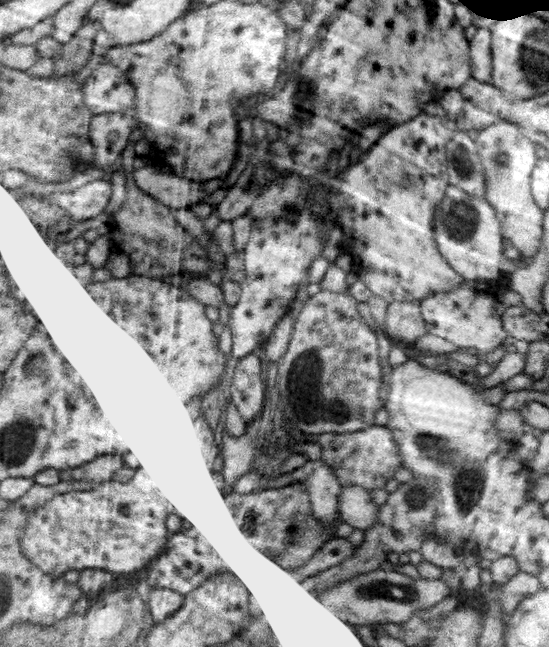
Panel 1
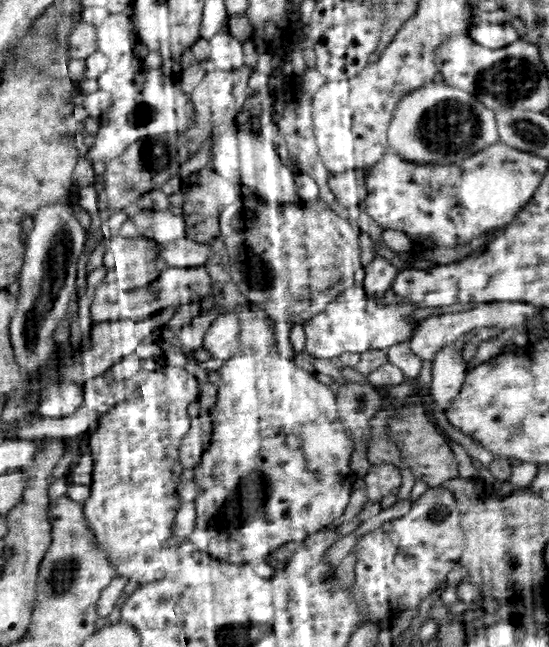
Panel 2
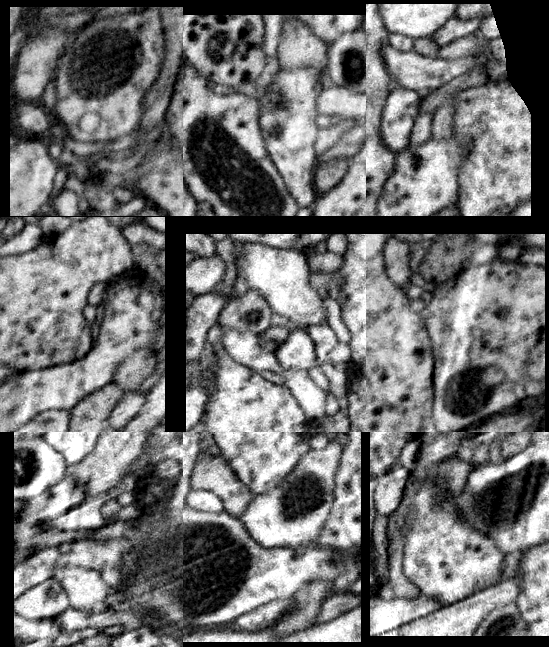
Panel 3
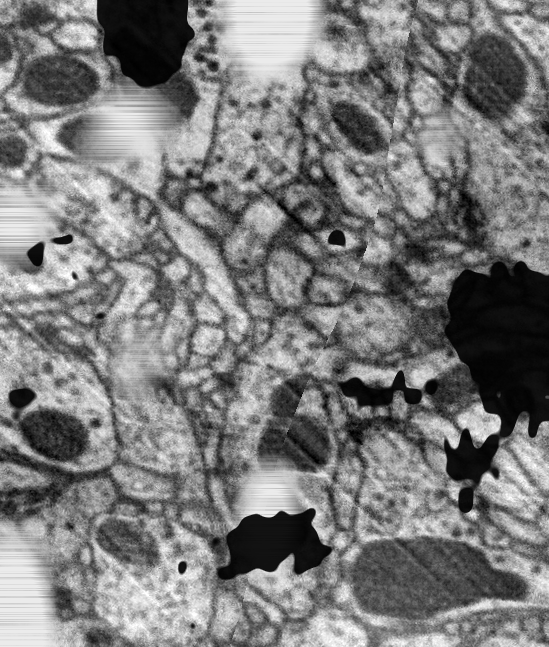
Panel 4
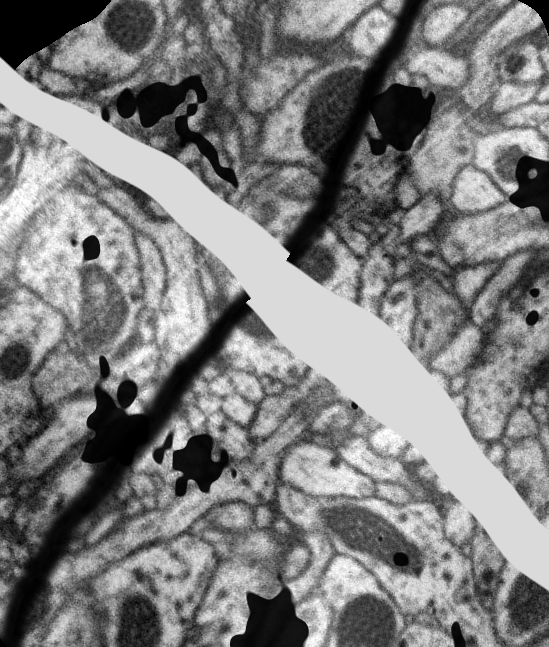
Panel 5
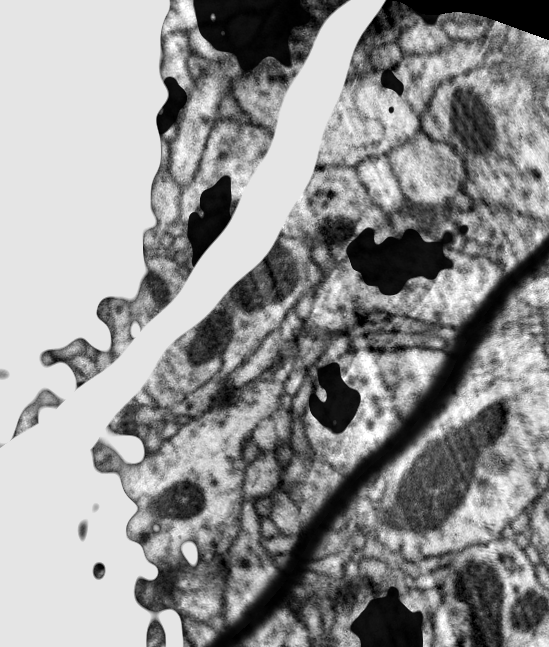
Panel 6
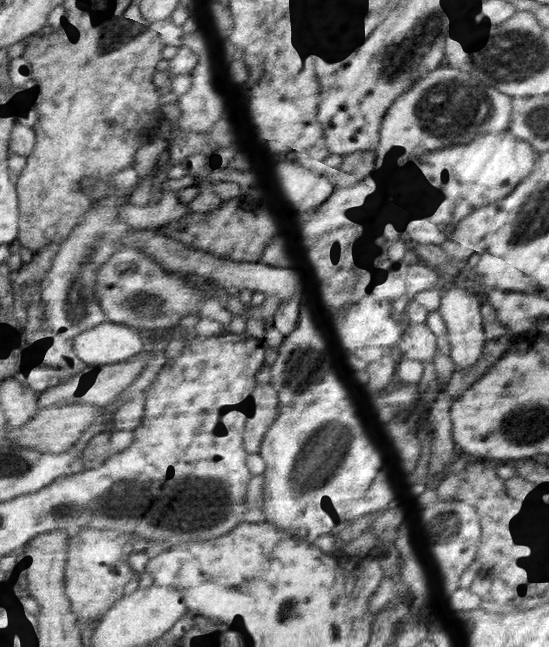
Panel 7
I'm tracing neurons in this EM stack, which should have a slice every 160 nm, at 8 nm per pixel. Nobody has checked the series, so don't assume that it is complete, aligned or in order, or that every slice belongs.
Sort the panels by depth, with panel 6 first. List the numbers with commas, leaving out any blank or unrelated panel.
6, 1, 2, 7, 4, 5, 3

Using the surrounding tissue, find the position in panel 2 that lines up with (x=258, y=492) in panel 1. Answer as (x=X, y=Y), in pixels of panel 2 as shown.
(x=157, y=314)

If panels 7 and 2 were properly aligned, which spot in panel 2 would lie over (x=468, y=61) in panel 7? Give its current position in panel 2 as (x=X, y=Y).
(x=462, y=83)

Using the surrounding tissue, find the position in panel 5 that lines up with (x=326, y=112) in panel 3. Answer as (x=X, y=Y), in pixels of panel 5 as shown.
(x=323, y=627)

